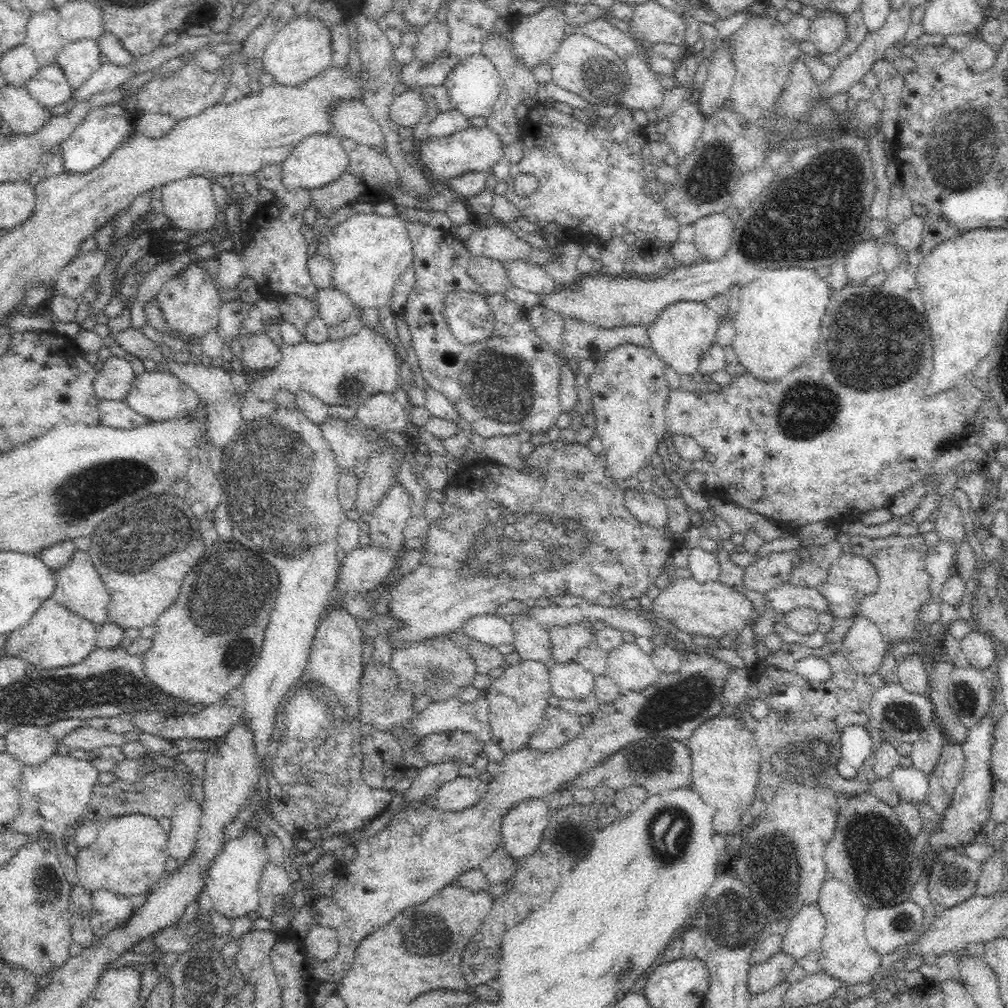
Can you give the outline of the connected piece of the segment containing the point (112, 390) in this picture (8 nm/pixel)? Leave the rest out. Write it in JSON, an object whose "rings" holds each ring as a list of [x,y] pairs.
{"rings":[[[112,355],[97,372],[92,386],[101,399],[122,401],[134,384],[136,375],[124,357]]]}

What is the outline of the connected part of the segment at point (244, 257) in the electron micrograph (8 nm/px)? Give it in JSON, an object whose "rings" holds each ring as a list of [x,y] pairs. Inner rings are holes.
{"rings":[[[276,165],[260,169],[255,176],[261,181],[260,187],[266,186],[274,193],[272,202],[275,205],[269,210],[269,214],[258,216],[254,220],[256,232],[252,235],[253,240],[250,245],[240,252],[232,249],[216,255],[220,268],[216,274],[215,284],[224,290],[230,290],[236,288],[243,278],[250,277],[263,298],[277,299],[278,295],[297,294],[316,301],[316,292],[319,288],[311,282],[307,267],[308,244],[300,231],[304,224],[302,214],[312,206],[311,192],[309,189],[286,189],[280,182]]]}

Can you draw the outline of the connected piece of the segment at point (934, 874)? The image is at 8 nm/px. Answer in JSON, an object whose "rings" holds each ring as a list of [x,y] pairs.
{"rings":[[[954,848],[936,852],[927,890],[938,907],[952,907],[975,894],[980,864]]]}

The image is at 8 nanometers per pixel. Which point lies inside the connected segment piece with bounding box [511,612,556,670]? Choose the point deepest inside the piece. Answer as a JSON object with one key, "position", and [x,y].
{"position":[532,642]}

